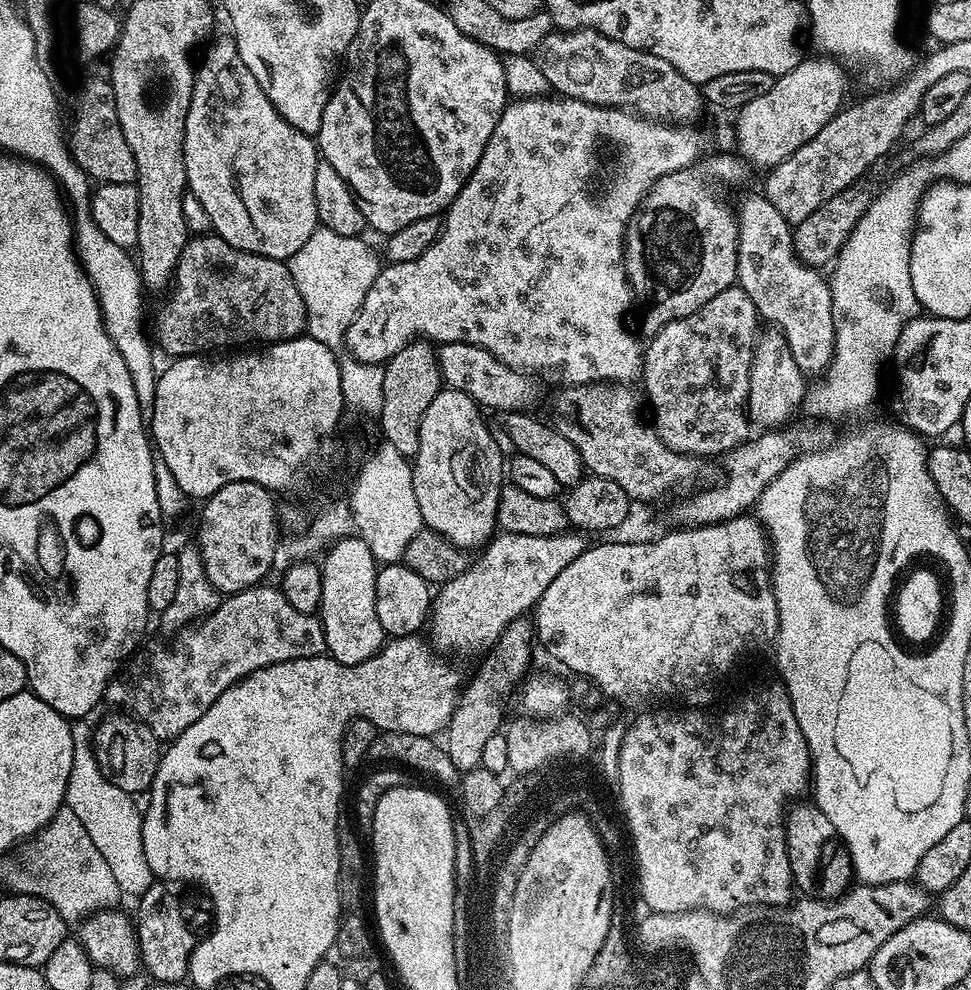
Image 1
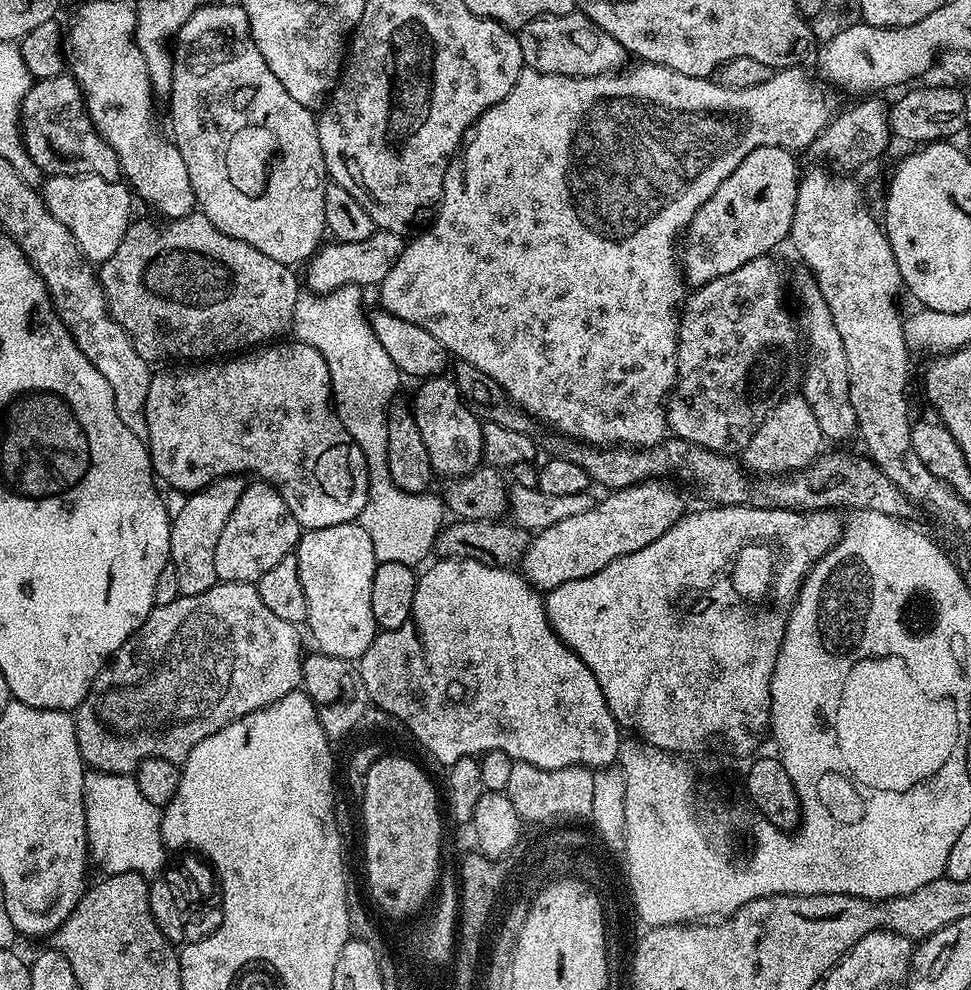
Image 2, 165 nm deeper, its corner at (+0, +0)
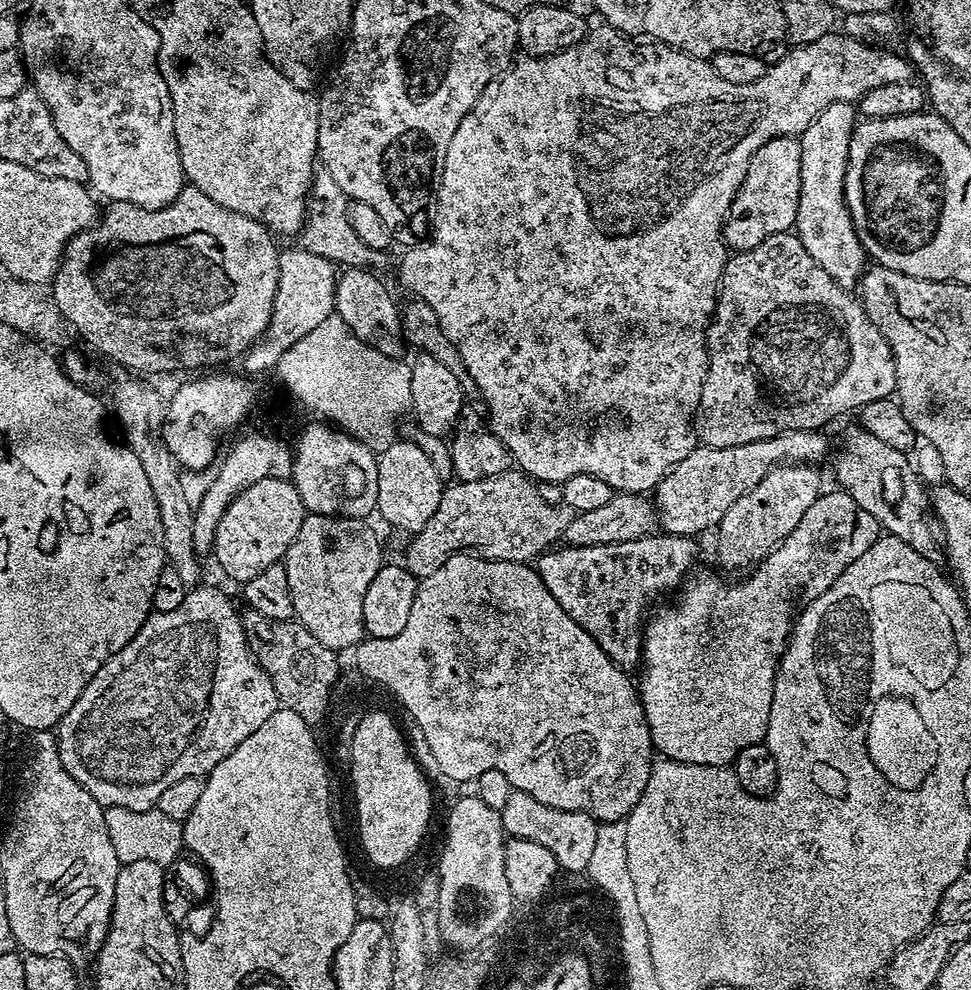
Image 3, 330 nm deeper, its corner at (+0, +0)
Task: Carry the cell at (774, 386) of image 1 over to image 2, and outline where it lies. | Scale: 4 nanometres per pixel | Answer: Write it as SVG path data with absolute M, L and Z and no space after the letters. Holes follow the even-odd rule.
M792 394L772 407L770 414L758 426L754 438L744 447L742 463L749 472L765 477L799 472L822 455L826 438L814 418L814 410L799 395Z

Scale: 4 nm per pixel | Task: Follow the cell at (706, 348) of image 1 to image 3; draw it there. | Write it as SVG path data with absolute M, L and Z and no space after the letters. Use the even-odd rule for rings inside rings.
M792 232L774 234L766 238L766 242L758 242L758 246L750 250L729 255L720 279L716 309L712 321L708 323L708 373L706 382L702 382L702 398L698 402L698 410L694 417L694 435L703 447L746 446L746 442L769 440L783 432L820 430L825 427L823 424L830 423L835 416L844 416L851 408L852 411L859 410L862 406L866 406L866 402L889 398L895 390L894 354L886 338L882 338L882 330L878 330L878 326L870 322L863 303L849 289L836 282L826 270L822 270L822 266L818 266L818 262L810 258L810 254L806 254L806 246L802 246L799 236Z

